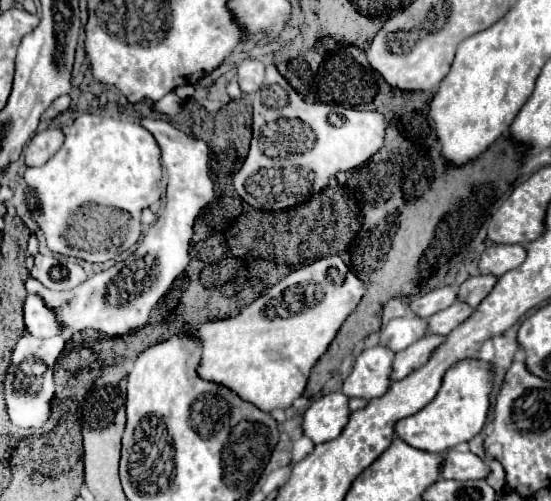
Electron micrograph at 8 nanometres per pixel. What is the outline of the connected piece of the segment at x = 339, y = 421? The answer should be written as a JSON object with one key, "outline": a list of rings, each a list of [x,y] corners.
{"outline":[[[339,393],[323,395],[305,411],[303,431],[313,443],[335,439],[349,421],[349,397]]]}

